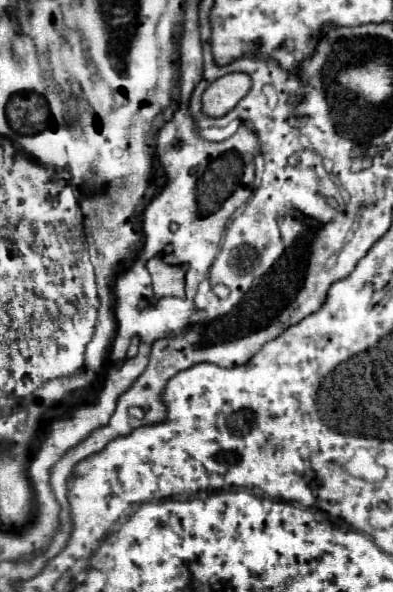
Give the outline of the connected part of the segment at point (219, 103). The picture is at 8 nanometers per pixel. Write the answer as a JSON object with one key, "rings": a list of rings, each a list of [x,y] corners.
{"rings":[[[235,71],[219,77],[209,89],[205,91],[203,97],[203,109],[211,117],[223,117],[229,113],[241,97],[247,95],[251,89],[251,77],[247,73]]]}

